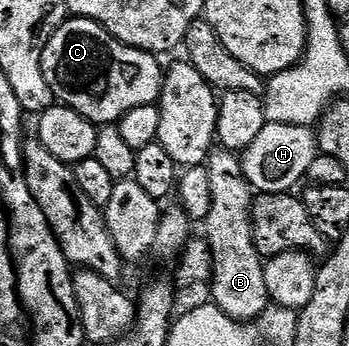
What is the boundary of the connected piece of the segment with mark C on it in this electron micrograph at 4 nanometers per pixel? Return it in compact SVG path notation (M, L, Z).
M82 16L76 18L67 18L57 27L55 34L51 34L51 38L47 42L47 46L43 50L43 78L47 78L47 86L51 86L51 94L54 101L64 104L65 107L75 110L79 114L83 114L83 118L87 118L95 125L116 124L118 120L123 118L123 114L127 114L127 110L133 110L135 106L147 106L148 104L157 104L161 98L161 82L163 79L163 64L160 64L158 57L151 52L144 52L138 48L129 48L123 42L116 40L107 29L99 26L93 20L88 20Z

